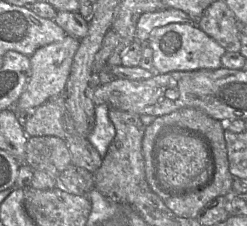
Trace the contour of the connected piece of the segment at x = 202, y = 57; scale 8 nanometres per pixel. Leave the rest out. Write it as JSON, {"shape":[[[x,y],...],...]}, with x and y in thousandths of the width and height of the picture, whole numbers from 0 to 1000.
{"shape":[[[692,102],[623,128],[599,195],[619,221],[623,310],[640,327],[704,314],[879,310],[899,292],[895,257],[911,217],[846,164],[798,106]]]}

